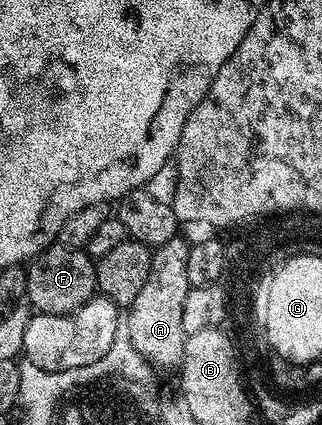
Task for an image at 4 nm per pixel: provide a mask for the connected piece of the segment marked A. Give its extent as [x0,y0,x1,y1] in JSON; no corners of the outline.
[128,236,190,371]

